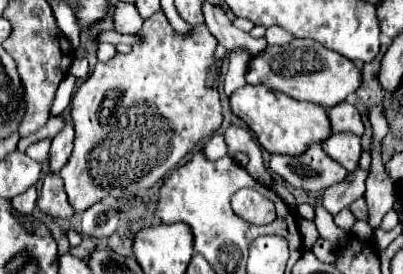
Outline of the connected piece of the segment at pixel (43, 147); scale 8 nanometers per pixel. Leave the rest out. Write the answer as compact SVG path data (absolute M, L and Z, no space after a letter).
M49 138L45 139L45 140L41 140L37 143L31 145L26 150L26 154L30 158L32 158L40 163L43 163L46 160L48 160L51 142L52 142L52 139L49 139Z

